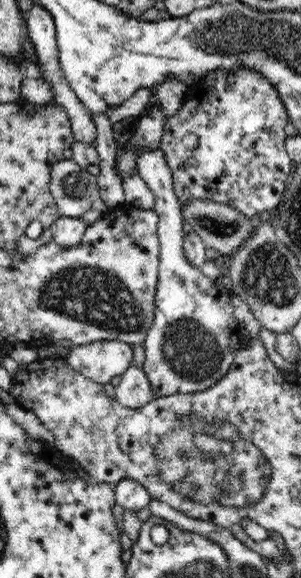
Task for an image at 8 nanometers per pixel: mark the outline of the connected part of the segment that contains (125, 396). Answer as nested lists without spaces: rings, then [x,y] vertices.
[[[133,364],[122,373],[114,391],[117,402],[129,408],[141,408],[155,398],[148,376]]]

